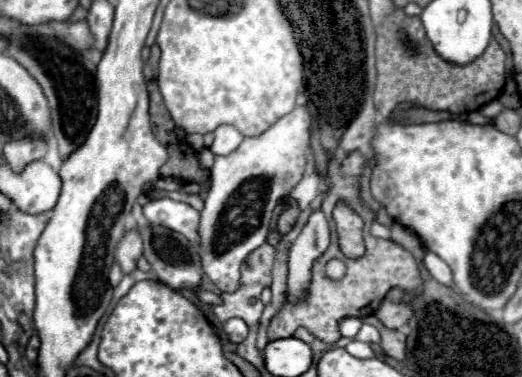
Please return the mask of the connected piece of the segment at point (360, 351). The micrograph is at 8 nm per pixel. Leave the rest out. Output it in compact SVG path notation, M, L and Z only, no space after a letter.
M350 341L346 345L346 351L350 355L354 355L354 357L360 357L360 359L366 359L366 357L372 357L374 355L372 349L370 349L370 345L368 343L362 343L362 341Z

